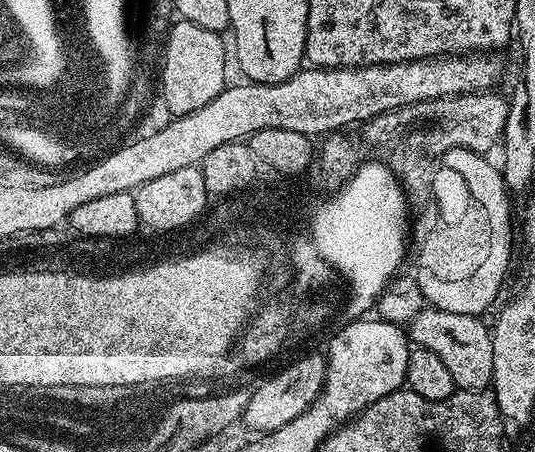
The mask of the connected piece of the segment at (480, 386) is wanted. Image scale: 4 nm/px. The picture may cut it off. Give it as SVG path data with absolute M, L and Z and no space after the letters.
M427 307L423 309L422 313L414 321L410 322L408 326L408 337L417 348L432 351L436 355L440 355L440 359L444 359L448 371L452 371L454 384L459 390L482 391L494 379L492 373L492 339L490 338L492 329L487 322L485 325L484 321L481 316L458 315L449 313L449 311Z

